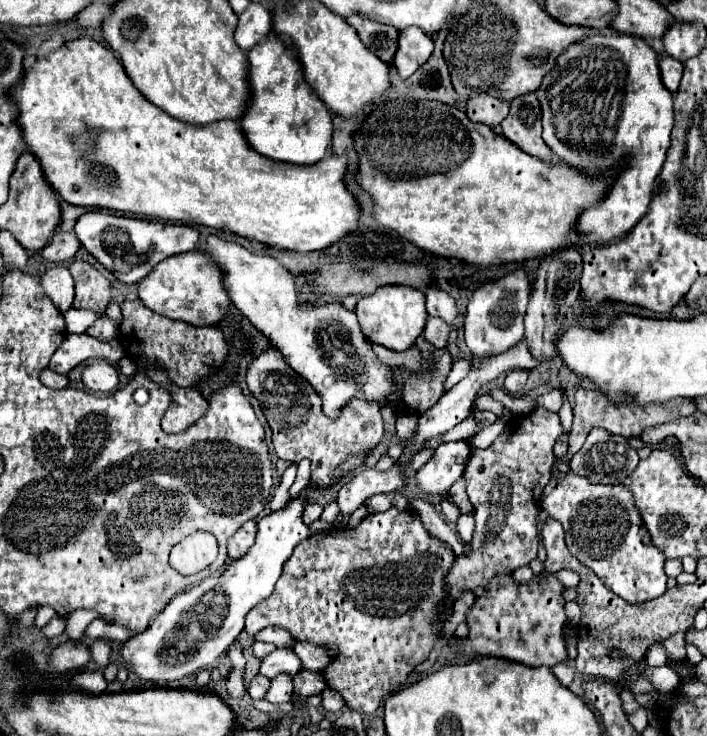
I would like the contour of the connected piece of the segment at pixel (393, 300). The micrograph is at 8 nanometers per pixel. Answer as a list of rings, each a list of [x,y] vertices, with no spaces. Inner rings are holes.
[[[393,284],[377,288],[371,296],[359,300],[355,312],[357,312],[361,330],[367,336],[367,340],[371,340],[373,344],[381,344],[395,352],[409,350],[415,344],[415,340],[421,336],[425,328],[425,320],[427,320],[425,294],[417,288],[393,286]]]

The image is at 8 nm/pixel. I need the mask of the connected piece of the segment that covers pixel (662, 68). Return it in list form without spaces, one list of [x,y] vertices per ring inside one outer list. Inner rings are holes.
[[[665,56],[659,60],[659,72],[663,74],[663,84],[665,88],[675,94],[679,88],[679,80],[683,76],[683,64],[671,56]]]

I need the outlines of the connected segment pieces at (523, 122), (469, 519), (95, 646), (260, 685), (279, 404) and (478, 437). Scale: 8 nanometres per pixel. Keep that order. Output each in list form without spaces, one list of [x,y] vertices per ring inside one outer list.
[[[533,92],[511,100],[511,112],[501,124],[501,136],[543,162],[555,162],[551,160],[553,152],[541,138],[541,108]]]
[[[461,514],[459,520],[457,520],[457,534],[463,542],[469,542],[471,536],[473,536],[473,530],[475,530],[475,520],[473,520],[473,514]]]
[[[95,640],[91,644],[93,662],[97,662],[99,666],[107,666],[109,664],[109,656],[111,656],[111,648],[113,648],[113,642],[109,642],[109,640]]]
[[[255,676],[247,689],[247,692],[254,700],[263,699],[270,686],[270,679],[265,676]]]
[[[269,348],[267,352],[263,352],[261,356],[257,356],[249,370],[247,370],[247,386],[249,392],[261,402],[263,406],[263,414],[273,430],[273,446],[275,446],[275,454],[281,460],[287,460],[291,464],[297,464],[303,458],[311,460],[311,484],[319,490],[327,490],[335,484],[335,470],[347,460],[347,456],[355,456],[355,452],[367,452],[367,448],[375,448],[375,444],[381,444],[383,440],[383,418],[379,412],[377,404],[371,404],[367,400],[351,400],[341,416],[337,420],[329,420],[323,412],[321,412],[321,398],[319,394],[287,364],[283,362],[283,358],[279,356],[277,350]]]
[[[507,410],[505,412],[505,418],[497,418],[497,422],[493,424],[493,426],[487,426],[487,428],[483,428],[479,434],[475,434],[469,442],[471,442],[471,448],[475,448],[475,450],[485,450],[485,448],[489,448],[491,444],[493,444],[493,440],[499,436],[499,432],[503,432],[503,428],[505,428],[505,424],[507,424],[507,420],[511,418],[511,412]]]

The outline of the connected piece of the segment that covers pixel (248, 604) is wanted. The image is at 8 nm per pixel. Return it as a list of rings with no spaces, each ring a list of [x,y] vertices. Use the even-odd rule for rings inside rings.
[[[293,498],[281,512],[263,516],[257,522],[255,544],[243,558],[233,560],[223,574],[209,576],[199,586],[175,596],[145,632],[125,642],[121,656],[127,666],[137,676],[157,684],[167,684],[215,666],[219,656],[225,654],[243,632],[245,614],[263,598],[271,596],[293,548],[309,538],[309,528],[301,520],[303,506],[305,498]]]

